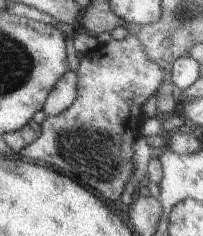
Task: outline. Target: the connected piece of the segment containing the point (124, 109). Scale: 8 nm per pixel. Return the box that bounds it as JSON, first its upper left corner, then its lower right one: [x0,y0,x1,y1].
[19,35,164,200]

